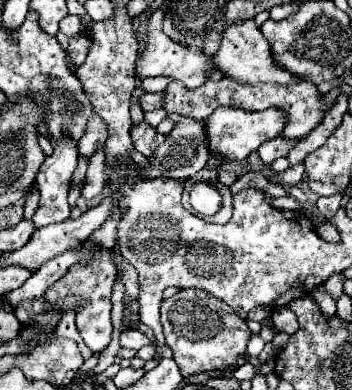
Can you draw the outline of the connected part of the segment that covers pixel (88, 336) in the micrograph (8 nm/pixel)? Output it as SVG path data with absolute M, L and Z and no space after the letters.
M98 249L94 251L94 255L90 257L88 265L84 269L72 265L66 273L66 277L62 277L60 281L54 283L54 287L50 287L44 297L50 301L50 303L56 303L60 297L66 297L66 295L80 295L84 297L88 303L78 311L78 317L76 317L76 325L78 325L78 331L84 339L84 343L94 351L94 353L100 353L112 339L113 325L111 322L111 310L112 310L112 292L114 286L114 279L116 279L116 265L114 265L114 259L112 259L112 253L110 249Z

